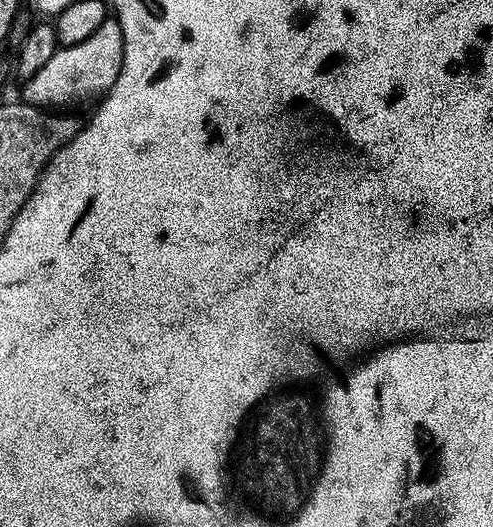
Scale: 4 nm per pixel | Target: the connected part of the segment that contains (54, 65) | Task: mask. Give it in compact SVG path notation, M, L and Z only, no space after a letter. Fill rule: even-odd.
M108 17L80 45L59 46L58 51L31 79L25 80L21 98L35 107L43 109L74 109L77 103L86 103L89 99L97 100L112 89L116 77L122 68L124 57L124 33L117 19ZM62 107L62 108L58 108Z

